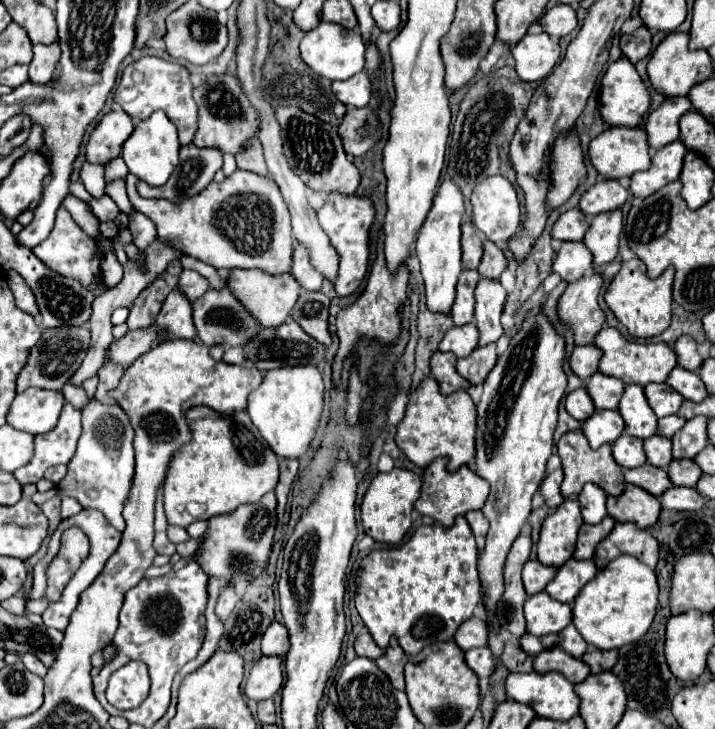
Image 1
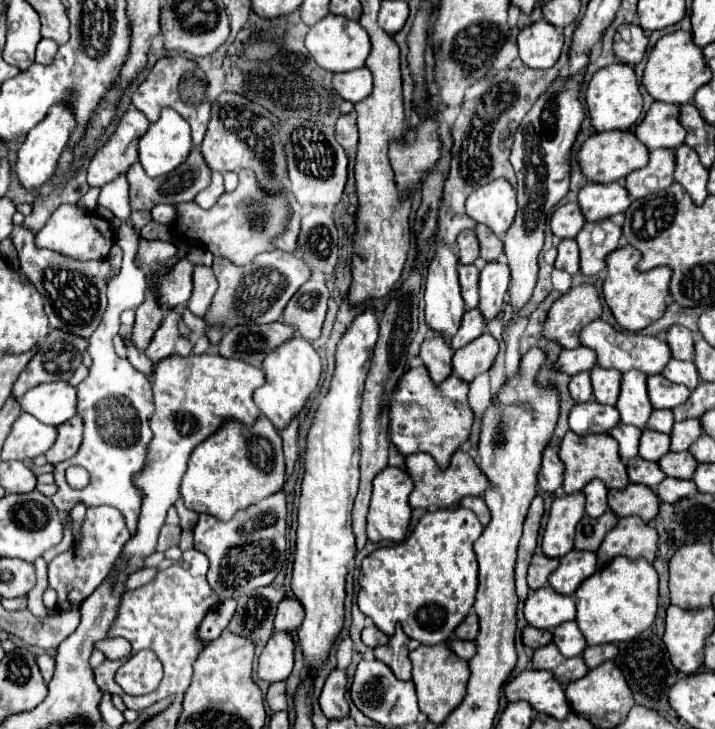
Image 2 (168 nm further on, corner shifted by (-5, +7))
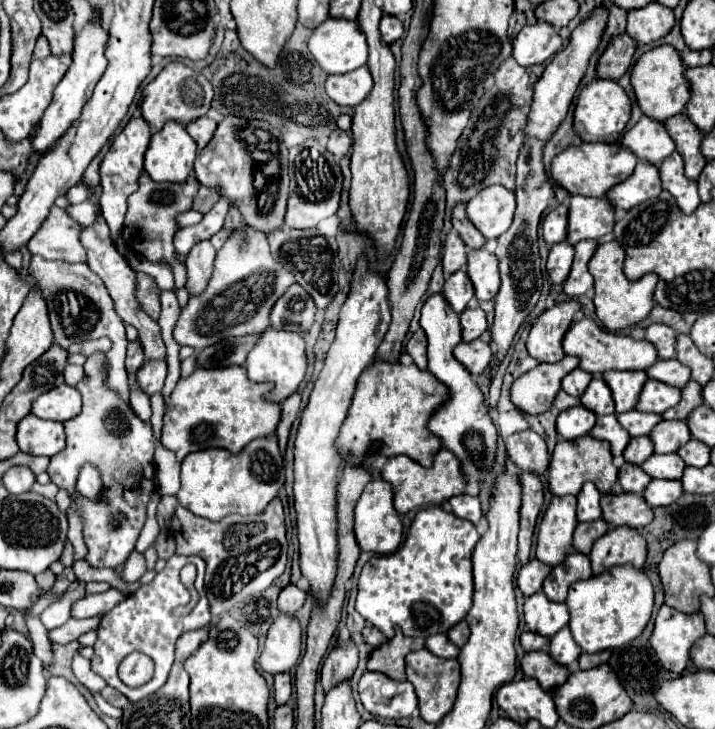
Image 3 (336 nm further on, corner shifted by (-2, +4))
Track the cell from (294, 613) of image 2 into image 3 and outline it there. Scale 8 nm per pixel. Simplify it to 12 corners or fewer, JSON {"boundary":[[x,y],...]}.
{"boundary":[[288,584],[278,596],[278,610],[294,616],[306,592]]}

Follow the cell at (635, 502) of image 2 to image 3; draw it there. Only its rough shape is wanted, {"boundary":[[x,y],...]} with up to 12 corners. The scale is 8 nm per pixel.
{"boundary":[[604,494],[602,518],[642,528],[652,508],[640,494]]}

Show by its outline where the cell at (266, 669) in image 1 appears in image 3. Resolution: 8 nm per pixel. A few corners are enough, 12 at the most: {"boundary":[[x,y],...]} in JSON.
{"boundary":[[278,616],[258,664],[280,674],[300,656],[300,624]]}

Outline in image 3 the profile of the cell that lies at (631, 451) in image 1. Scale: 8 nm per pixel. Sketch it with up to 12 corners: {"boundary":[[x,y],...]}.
{"boundary":[[614,414],[598,416],[590,436],[610,442],[622,456],[630,434]]}

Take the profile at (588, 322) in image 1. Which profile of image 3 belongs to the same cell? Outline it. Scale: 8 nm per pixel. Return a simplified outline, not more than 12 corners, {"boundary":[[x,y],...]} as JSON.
{"boundary":[[562,300],[532,326],[526,348],[540,362],[564,358],[562,340],[582,314]]}

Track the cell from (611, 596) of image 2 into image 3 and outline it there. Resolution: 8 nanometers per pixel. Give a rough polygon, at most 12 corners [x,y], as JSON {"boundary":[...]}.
{"boundary":[[614,566],[568,592],[588,652],[628,646],[654,604],[648,576]]}

